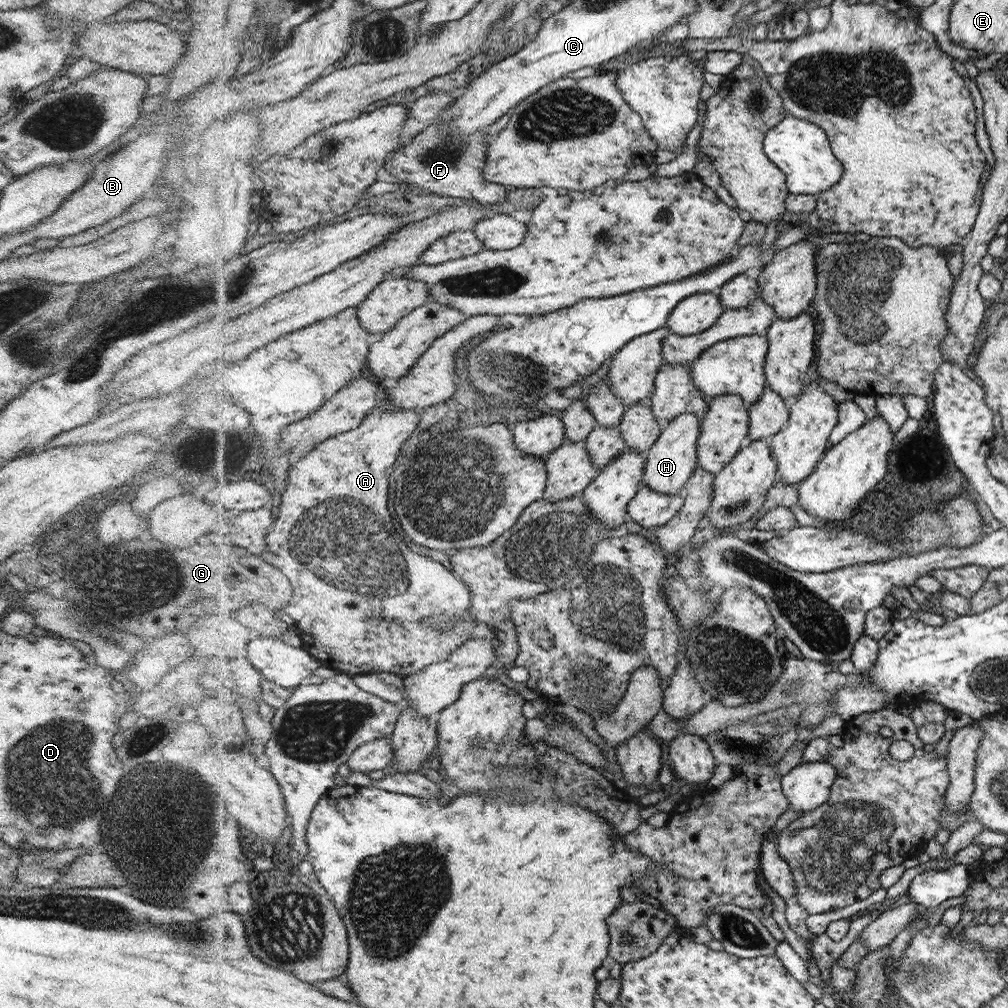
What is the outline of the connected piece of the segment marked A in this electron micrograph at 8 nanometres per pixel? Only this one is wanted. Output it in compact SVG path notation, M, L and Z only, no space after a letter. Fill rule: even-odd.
M383 397L371 415L358 428L323 441L318 445L316 450L306 455L300 462L297 462L294 468L292 468L290 486L288 486L286 494L282 494L284 498L282 499L282 505L277 510L276 522L270 534L268 534L268 538L266 538L268 546L266 546L264 554L259 556L261 560L266 560L266 562L270 562L270 564L280 568L290 578L290 582L294 586L294 598L292 598L292 602L281 610L296 620L296 628L300 632L304 643L302 647L316 657L316 659L319 659L324 667L352 676L392 672L401 675L405 679L414 677L416 674L422 673L428 666L448 661L456 650L460 649L469 639L473 638L472 632L476 628L475 620L469 615L471 591L464 584L461 576L457 576L453 571L454 567L451 557L442 550L430 549L411 541L409 536L405 534L401 526L401 520L395 511L396 479L392 477L391 469L401 462L398 454L402 452L404 442L418 430L418 424L422 420L420 412L423 412L423 410L404 410L398 407L391 407L387 403L386 398ZM449 614L463 614L463 619L459 620L457 628L454 631L440 631L436 627L433 627L432 623L425 622L425 620L432 620L433 617L442 616L442 619L446 619Z

